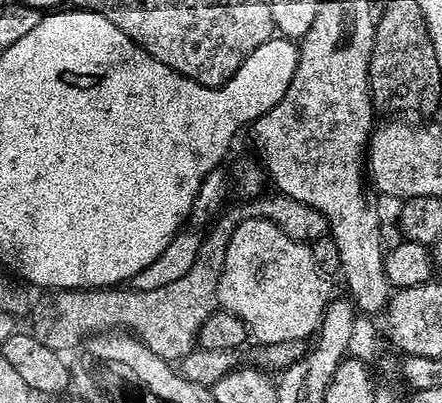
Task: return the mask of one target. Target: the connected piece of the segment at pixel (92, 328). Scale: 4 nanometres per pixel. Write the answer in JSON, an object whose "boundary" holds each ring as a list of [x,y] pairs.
{"boundary":[[[274,192],[271,195],[271,198],[254,196],[246,200],[250,202],[244,203],[243,206],[234,206],[230,211],[227,209],[225,211],[226,218],[225,214],[219,217],[209,227],[209,230],[211,229],[210,235],[205,235],[202,238],[202,246],[198,250],[198,257],[195,258],[190,271],[184,276],[180,276],[180,280],[175,280],[164,288],[155,288],[153,292],[136,292],[129,288],[83,288],[80,290],[51,289],[49,292],[39,293],[42,295],[39,298],[35,297],[29,307],[29,333],[34,334],[36,340],[40,340],[40,344],[44,344],[47,348],[61,351],[63,349],[62,342],[78,344],[96,334],[125,332],[143,342],[152,353],[160,356],[165,362],[177,363],[184,356],[188,356],[190,350],[195,349],[200,324],[204,324],[204,320],[208,320],[208,316],[212,316],[218,306],[218,281],[224,264],[224,252],[228,252],[228,240],[241,222],[249,218],[268,218],[272,224],[276,224],[282,229],[284,236],[297,242],[305,240],[307,243],[311,243],[318,238],[327,237],[326,217],[320,212],[316,212],[316,208],[308,208],[308,204],[300,204],[300,200],[292,200],[286,194]]]}

